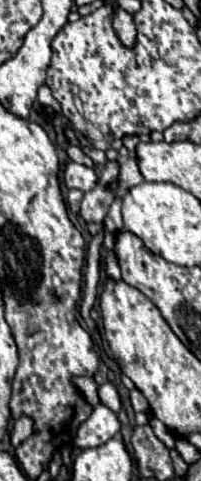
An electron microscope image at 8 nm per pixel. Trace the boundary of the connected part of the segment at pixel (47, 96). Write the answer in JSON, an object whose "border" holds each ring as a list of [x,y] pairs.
{"border":[[[43,84],[43,86],[39,88],[39,96],[37,96],[37,100],[39,100],[43,106],[47,106],[47,108],[59,112],[59,102],[53,98],[53,94],[51,94],[51,90],[49,90],[47,84]]]}

